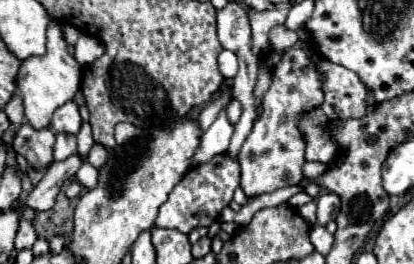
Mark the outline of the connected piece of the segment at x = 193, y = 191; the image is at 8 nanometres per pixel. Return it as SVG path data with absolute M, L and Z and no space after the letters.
M217 154L209 162L191 168L183 180L173 188L167 202L161 206L159 216L155 220L157 228L175 228L183 234L191 234L197 228L209 228L229 202L233 200L233 192L239 188L239 162L229 154Z

